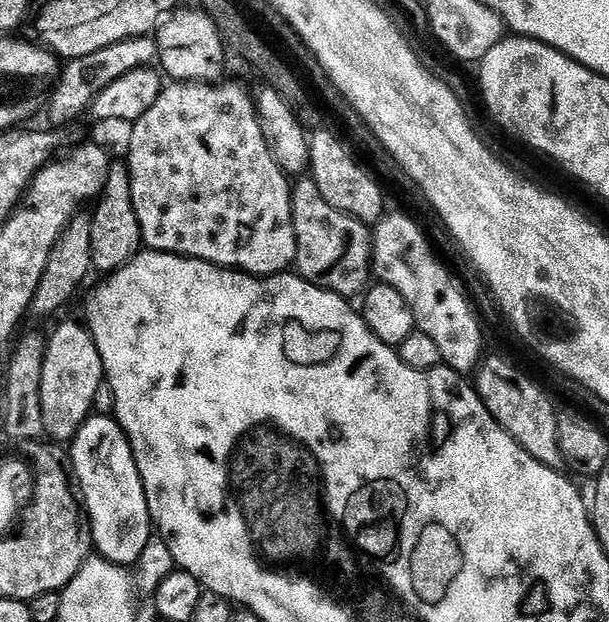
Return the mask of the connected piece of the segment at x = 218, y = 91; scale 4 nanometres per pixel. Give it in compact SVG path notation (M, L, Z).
M219 81L217 83L176 83L163 86L160 97L156 97L156 105L144 113L129 128L130 131L130 184L132 185L132 205L136 209L136 217L140 221L142 242L149 250L163 251L173 255L183 255L185 259L199 259L215 263L221 267L229 267L231 271L245 271L247 275L281 275L295 266L296 233L292 225L292 190L291 180L273 160L273 152L265 143L264 134L258 124L255 96L238 83Z

